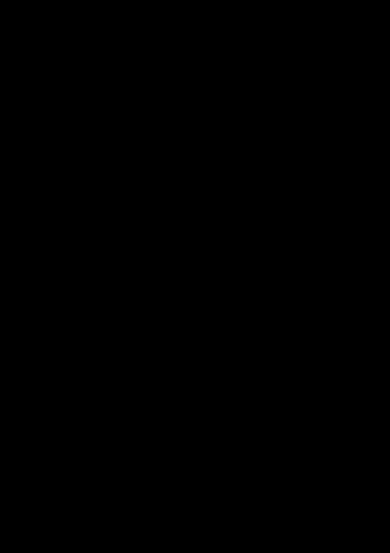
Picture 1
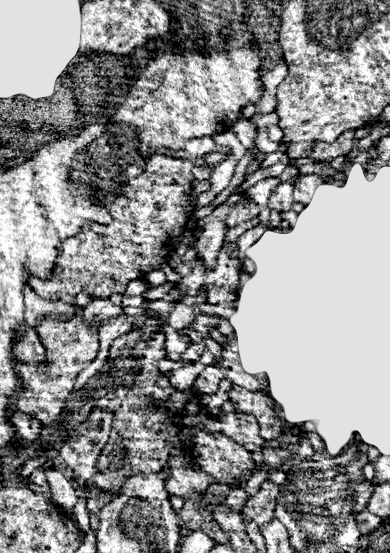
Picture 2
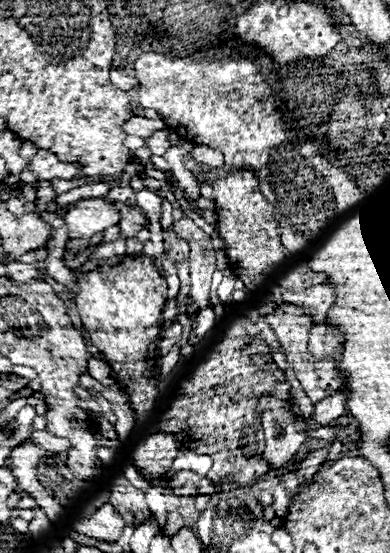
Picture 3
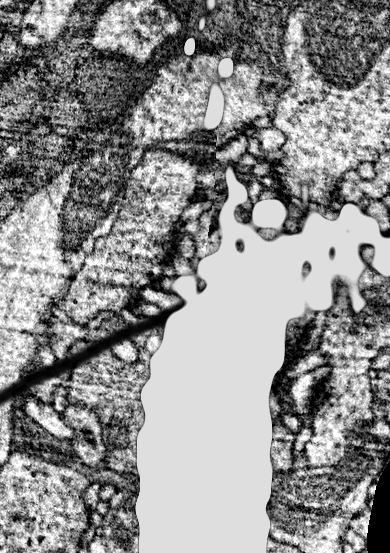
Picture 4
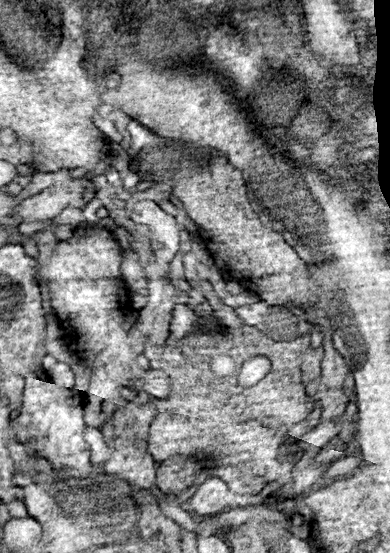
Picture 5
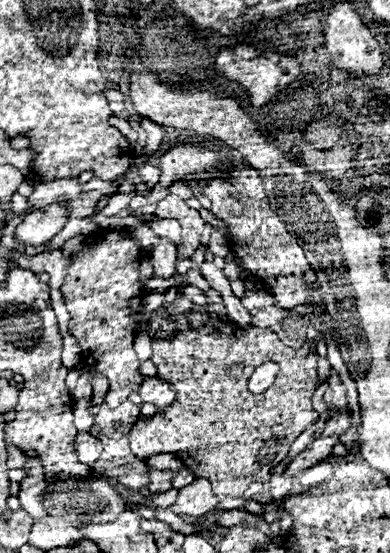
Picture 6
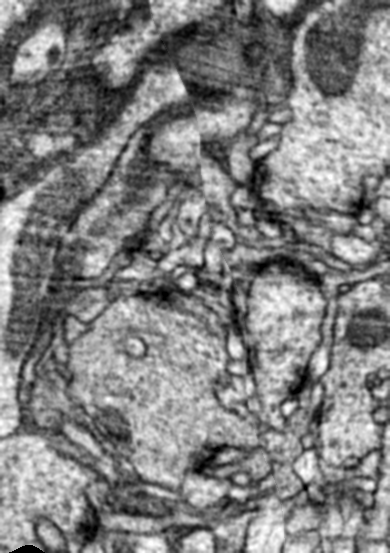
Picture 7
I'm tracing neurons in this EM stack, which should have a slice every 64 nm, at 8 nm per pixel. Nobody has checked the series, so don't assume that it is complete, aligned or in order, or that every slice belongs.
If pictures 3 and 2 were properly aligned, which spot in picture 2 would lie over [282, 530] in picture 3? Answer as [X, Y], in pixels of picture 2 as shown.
[86, 542]

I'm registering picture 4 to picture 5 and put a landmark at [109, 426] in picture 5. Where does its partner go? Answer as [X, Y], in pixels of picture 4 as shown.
[287, 429]

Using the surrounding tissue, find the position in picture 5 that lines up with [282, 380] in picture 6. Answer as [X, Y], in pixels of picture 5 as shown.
[272, 374]

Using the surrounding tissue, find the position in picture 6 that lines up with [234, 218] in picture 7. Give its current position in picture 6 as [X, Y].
[155, 191]

